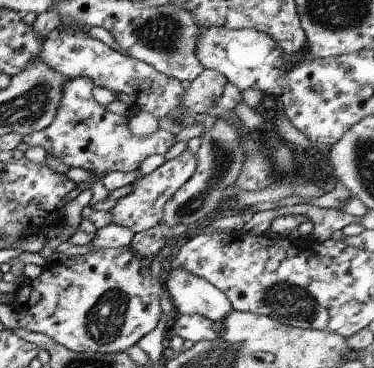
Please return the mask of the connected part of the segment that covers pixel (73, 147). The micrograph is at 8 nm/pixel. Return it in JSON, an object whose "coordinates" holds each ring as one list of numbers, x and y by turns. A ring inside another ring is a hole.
{"coordinates":[[78,76,66,79,61,88,61,97,54,113,52,122,39,131,30,133,26,138,29,146,42,146,48,160,54,161,60,169,82,168,89,173,106,174,107,172,118,170,120,172,130,172,140,166,144,158,151,154,164,154,173,143,173,134,162,129,157,129,150,135,135,136,128,129,129,117,109,112,105,106,98,104,91,95,93,82,88,77]]}

